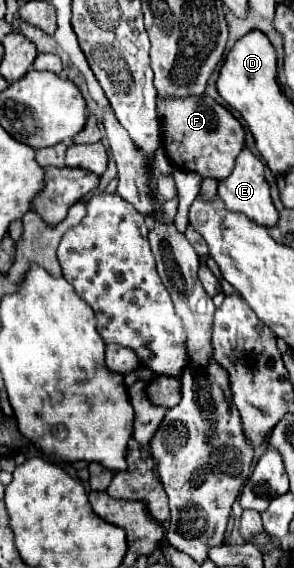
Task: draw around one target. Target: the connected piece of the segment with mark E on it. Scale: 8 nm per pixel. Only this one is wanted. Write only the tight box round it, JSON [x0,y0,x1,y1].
[218,148,278,228]

